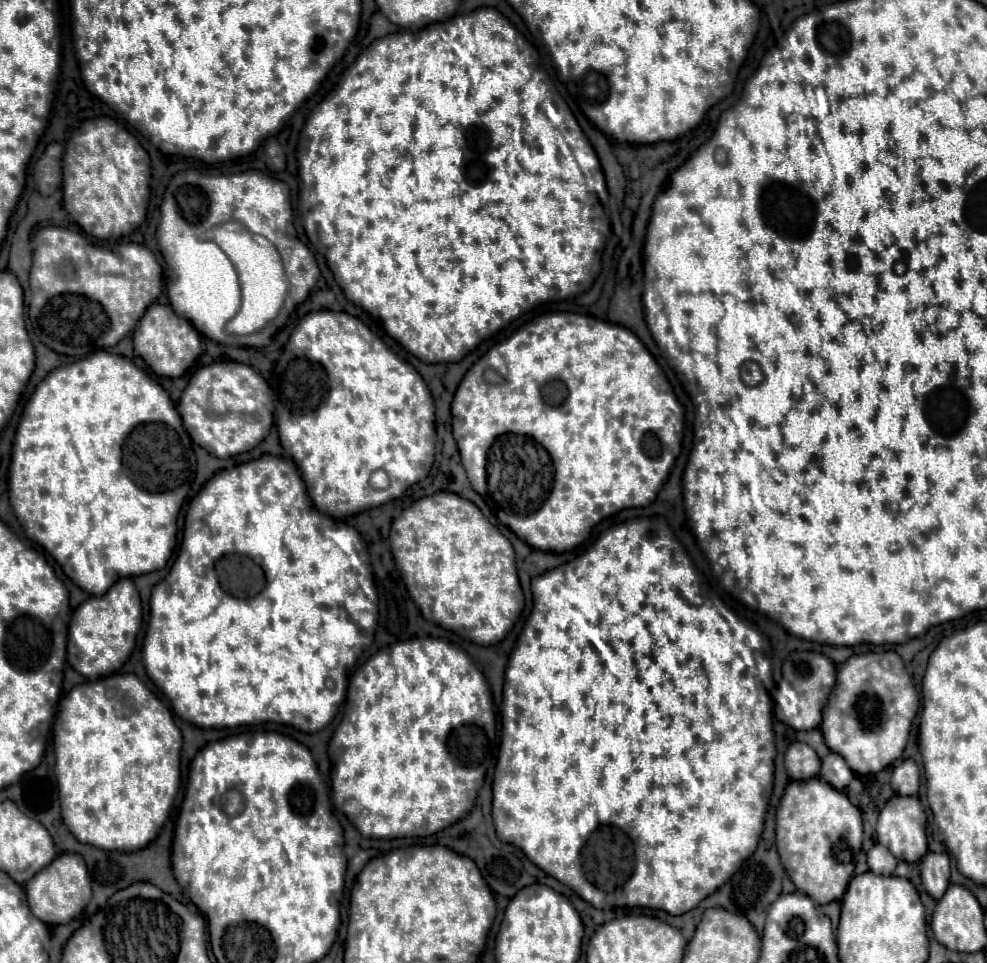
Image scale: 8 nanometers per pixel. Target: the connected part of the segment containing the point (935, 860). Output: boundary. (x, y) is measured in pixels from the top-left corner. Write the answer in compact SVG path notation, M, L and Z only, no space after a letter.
M927 853L921 861L923 887L935 901L939 901L949 887L949 865L947 853Z

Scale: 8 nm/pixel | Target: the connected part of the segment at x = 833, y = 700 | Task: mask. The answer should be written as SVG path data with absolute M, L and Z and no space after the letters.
M895 651L853 655L839 667L833 691L825 701L823 723L821 723L823 741L833 753L839 753L855 773L859 775L879 773L881 769L889 767L893 761L901 757L917 711L919 711L919 695L915 691L911 675L903 665L903 659Z

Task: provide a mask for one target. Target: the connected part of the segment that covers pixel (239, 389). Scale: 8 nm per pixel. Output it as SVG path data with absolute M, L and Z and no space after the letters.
M219 361L197 369L177 409L191 439L219 459L255 449L273 425L273 393L269 385L255 369L237 361Z

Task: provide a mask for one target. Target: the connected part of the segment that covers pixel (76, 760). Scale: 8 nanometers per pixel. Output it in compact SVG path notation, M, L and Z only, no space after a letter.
M111 675L73 687L59 703L55 721L55 775L61 817L77 841L103 851L131 853L147 847L169 817L179 791L179 755L183 737L171 709L135 675Z

